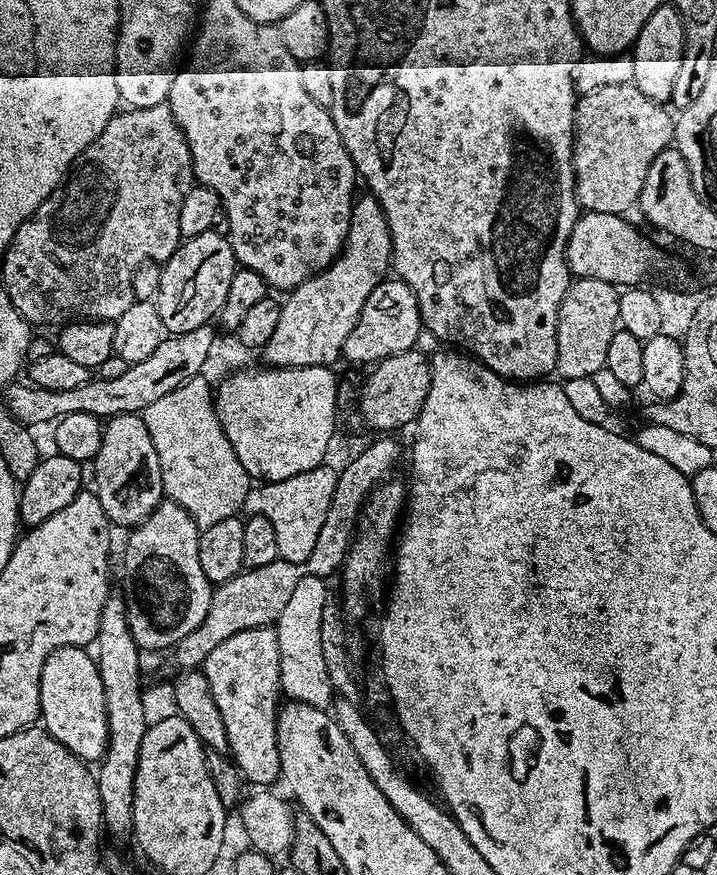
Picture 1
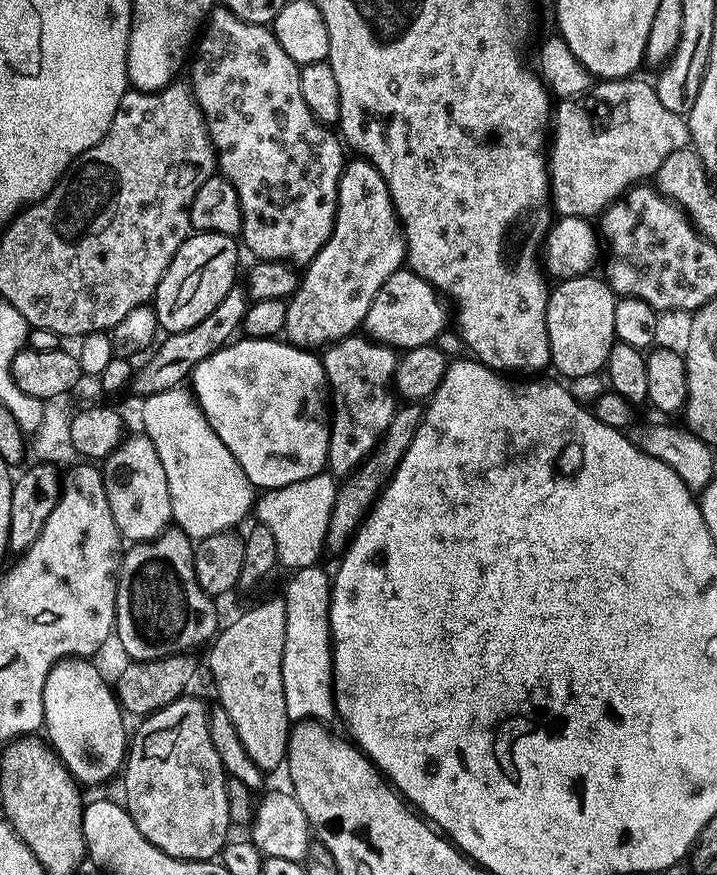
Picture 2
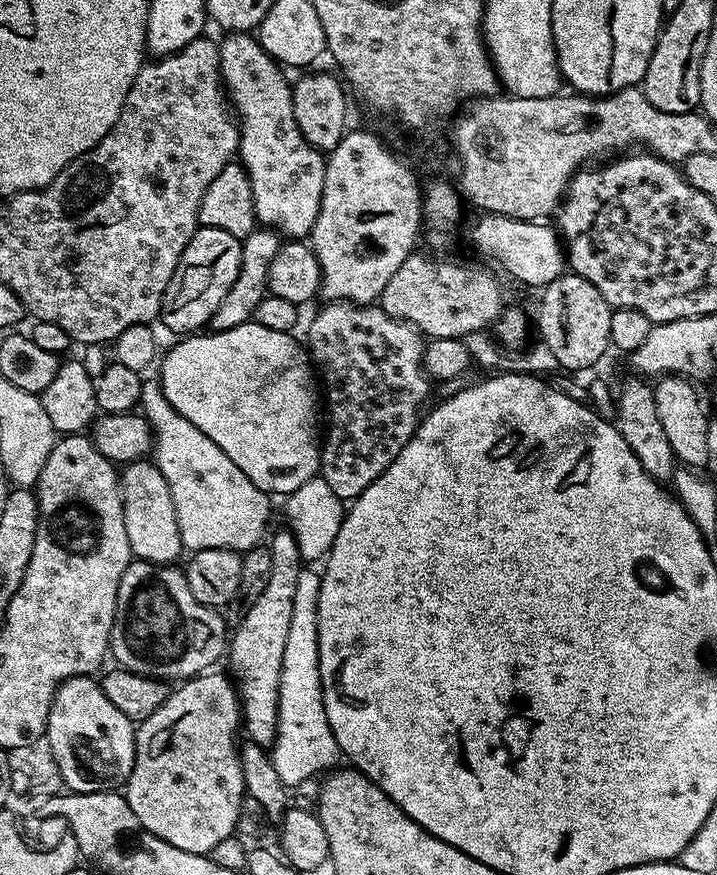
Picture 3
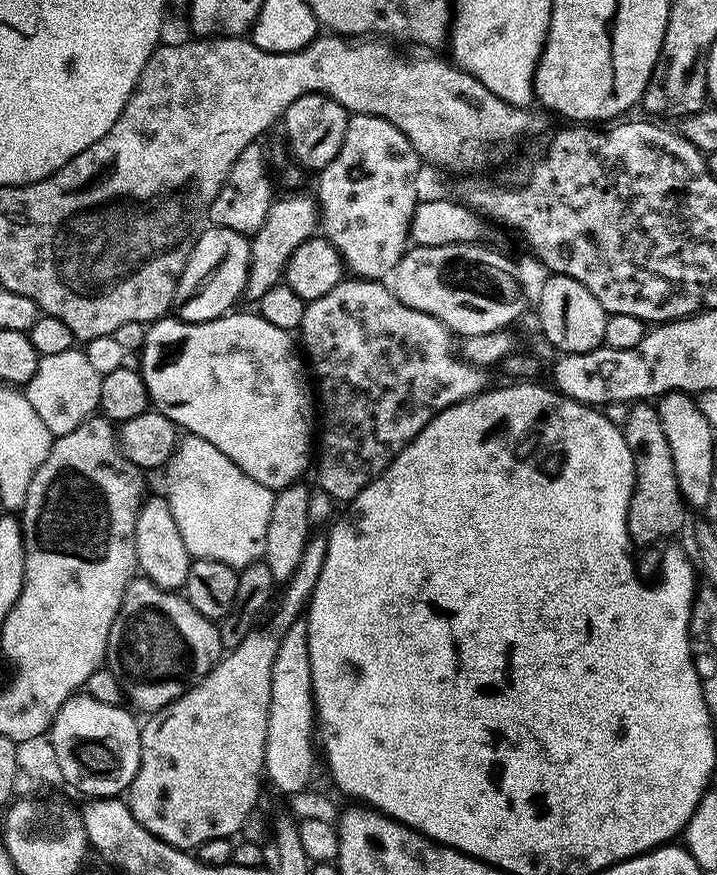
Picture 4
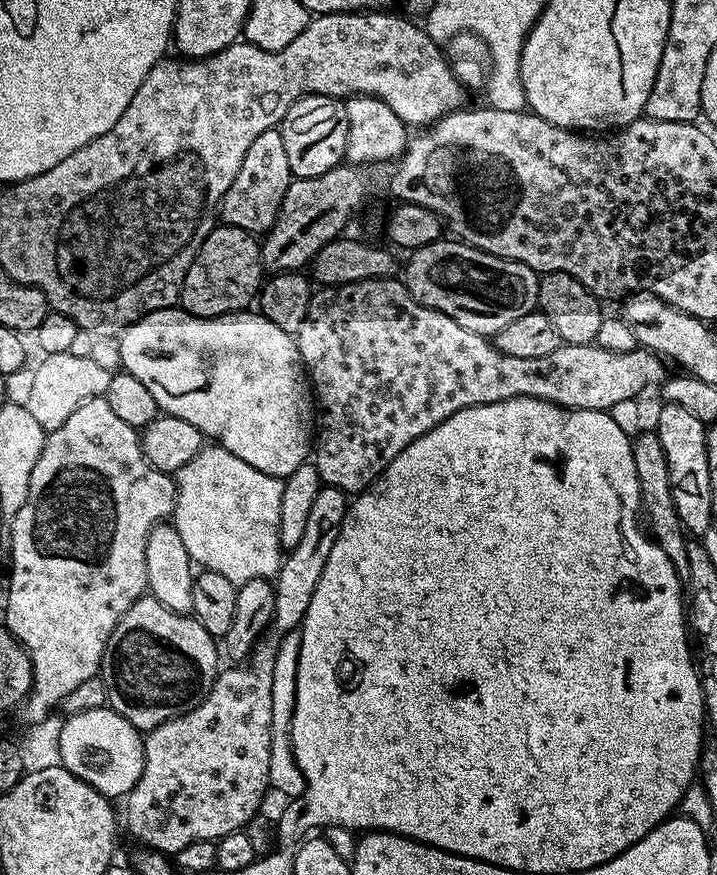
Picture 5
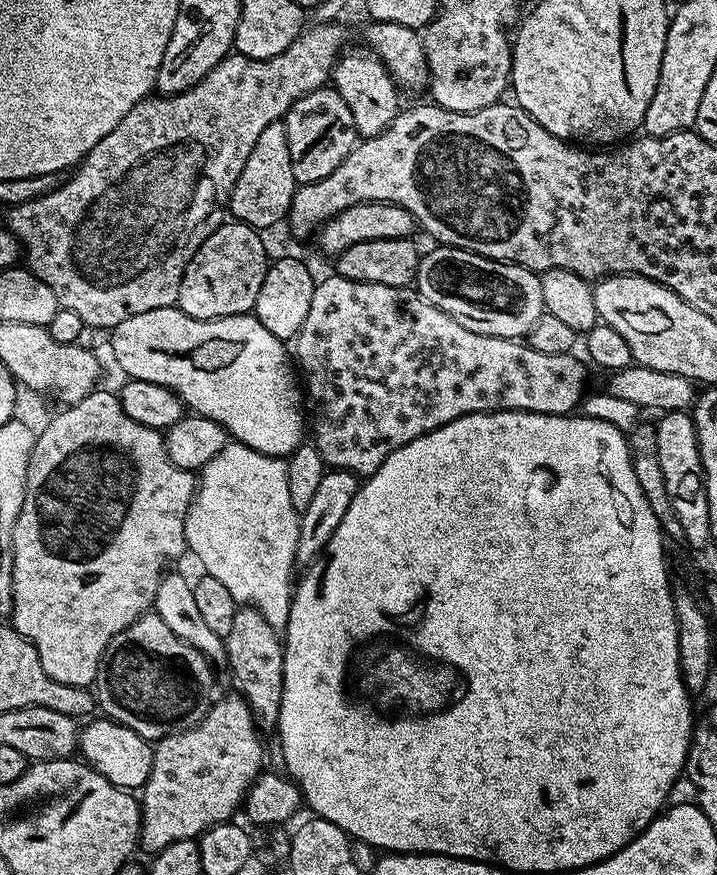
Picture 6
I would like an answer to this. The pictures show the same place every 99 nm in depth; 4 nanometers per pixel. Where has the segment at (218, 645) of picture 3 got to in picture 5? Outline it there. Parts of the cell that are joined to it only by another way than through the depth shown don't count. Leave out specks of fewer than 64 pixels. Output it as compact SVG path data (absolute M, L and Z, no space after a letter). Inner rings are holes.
M150 594L141 596L134 602L134 606L130 606L130 610L126 610L126 614L122 614L118 626L114 626L106 642L98 674L106 682L108 707L122 714L122 718L126 718L126 722L133 724L141 734L147 734L167 720L173 720L178 714L177 710L185 706L198 706L206 694L210 694L212 683L218 675L216 644L217 641L195 616L170 610Z

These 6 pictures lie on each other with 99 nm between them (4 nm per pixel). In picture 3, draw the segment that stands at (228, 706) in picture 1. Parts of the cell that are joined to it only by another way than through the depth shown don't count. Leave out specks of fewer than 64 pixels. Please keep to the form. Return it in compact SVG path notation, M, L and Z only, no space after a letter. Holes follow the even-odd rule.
M289 530L276 532L267 541L267 548L272 555L270 562L270 578L266 581L266 587L262 594L254 598L254 602L247 605L244 617L240 620L240 625L236 628L236 633L231 633L230 643L226 648L226 661L232 667L230 671L231 679L234 681L236 691L240 698L240 715L242 717L243 731L248 731L247 739L253 744L261 744L263 748L271 749L276 732L278 730L278 704L279 704L279 684L282 674L283 651L286 648L287 636L290 634L291 622L297 619L296 600L301 595L302 585L302 559L299 554L298 542L294 534Z

